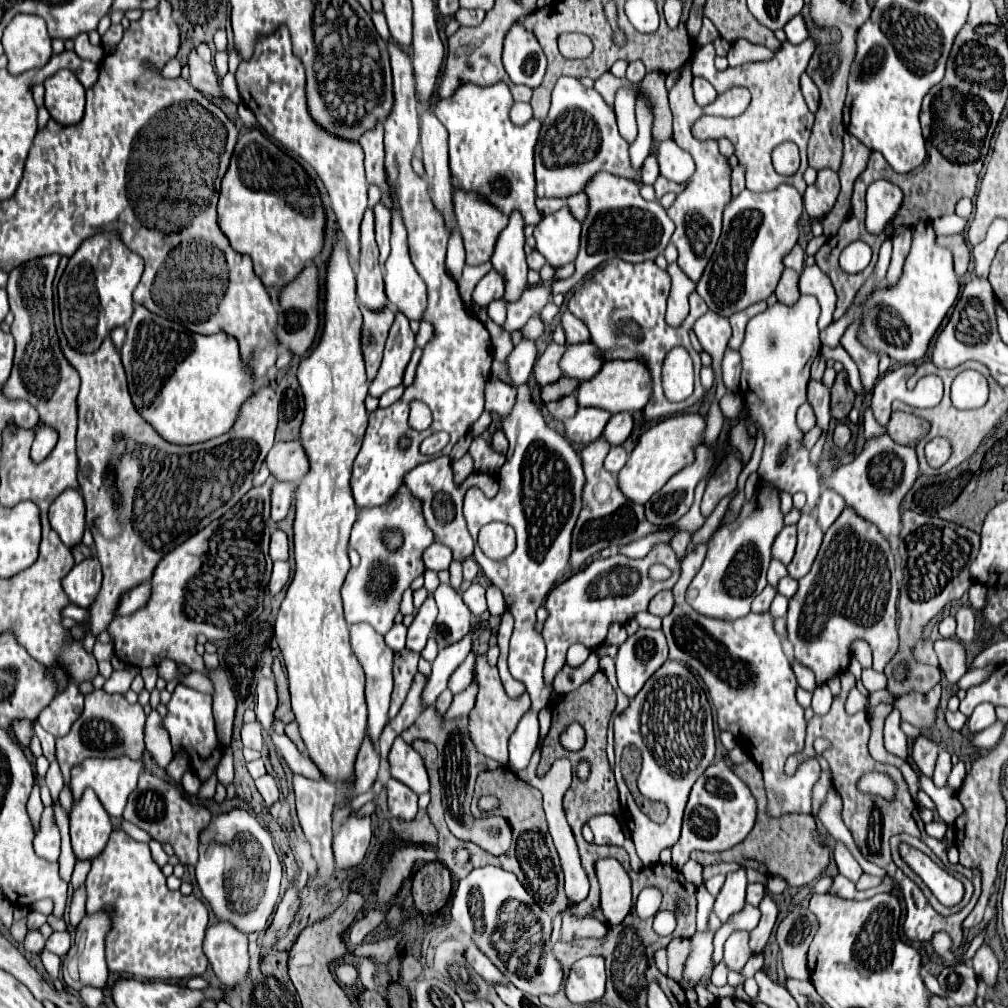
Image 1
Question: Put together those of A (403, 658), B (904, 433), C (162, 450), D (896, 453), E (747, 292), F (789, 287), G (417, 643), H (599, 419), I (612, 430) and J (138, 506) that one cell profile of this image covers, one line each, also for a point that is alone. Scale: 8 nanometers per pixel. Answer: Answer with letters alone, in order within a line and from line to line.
A
B
C J
D
E
F
G
H
I

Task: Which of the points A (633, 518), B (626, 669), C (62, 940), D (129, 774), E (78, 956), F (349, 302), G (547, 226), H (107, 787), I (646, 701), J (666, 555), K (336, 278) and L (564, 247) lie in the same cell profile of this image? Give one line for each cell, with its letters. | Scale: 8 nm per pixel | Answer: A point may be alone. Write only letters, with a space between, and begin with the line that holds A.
A
B
C
D H
E
F K
G L
I
J

